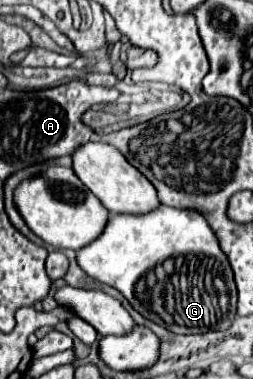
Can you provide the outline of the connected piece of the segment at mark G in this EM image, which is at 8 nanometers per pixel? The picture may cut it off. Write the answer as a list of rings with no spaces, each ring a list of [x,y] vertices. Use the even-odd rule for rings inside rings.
[[[160,206],[144,216],[114,214],[92,244],[78,250],[80,268],[116,288],[144,318],[178,334],[226,330],[236,318],[236,282],[214,230],[196,210]]]

